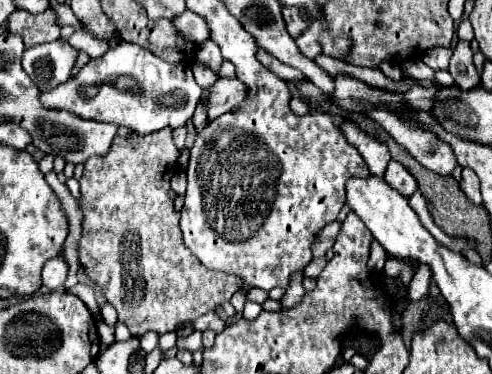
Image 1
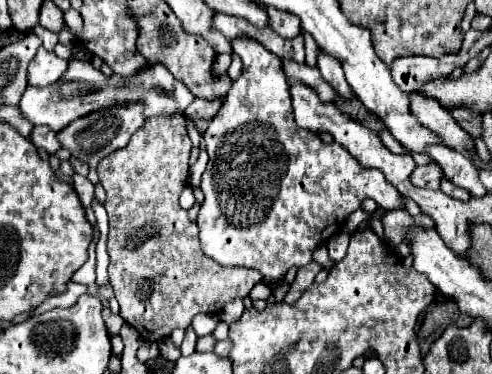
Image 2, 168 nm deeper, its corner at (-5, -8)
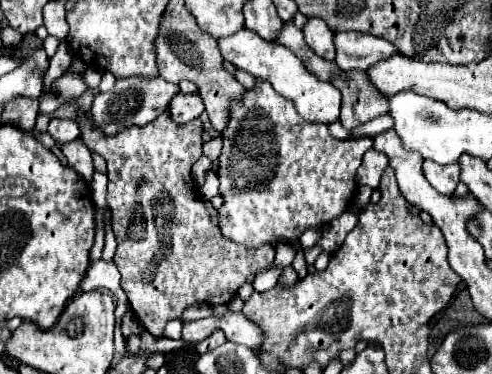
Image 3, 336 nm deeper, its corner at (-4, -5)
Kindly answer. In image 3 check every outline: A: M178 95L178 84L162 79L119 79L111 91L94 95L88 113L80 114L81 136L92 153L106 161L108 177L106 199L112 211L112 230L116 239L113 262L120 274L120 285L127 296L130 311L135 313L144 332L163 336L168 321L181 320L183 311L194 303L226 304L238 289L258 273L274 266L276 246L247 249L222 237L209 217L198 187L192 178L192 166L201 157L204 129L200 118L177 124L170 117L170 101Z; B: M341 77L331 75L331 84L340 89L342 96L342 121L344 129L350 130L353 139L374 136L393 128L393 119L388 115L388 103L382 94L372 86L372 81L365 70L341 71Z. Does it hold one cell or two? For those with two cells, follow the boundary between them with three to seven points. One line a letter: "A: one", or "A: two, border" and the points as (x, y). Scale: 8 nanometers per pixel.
A: two, border (168, 107), (146, 124), (134, 125), (110, 136), (93, 129), (87, 123), (87, 114)
B: two, border (387, 113), (380, 114), (365, 123), (349, 129)

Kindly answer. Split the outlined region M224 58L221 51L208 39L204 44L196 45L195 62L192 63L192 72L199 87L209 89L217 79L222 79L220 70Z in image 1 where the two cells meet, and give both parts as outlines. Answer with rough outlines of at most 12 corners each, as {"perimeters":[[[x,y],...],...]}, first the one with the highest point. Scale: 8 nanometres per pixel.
{"perimeters":[[[208,39],[196,45],[195,62],[205,65],[218,79],[221,51]],[[192,63],[199,87],[209,89],[218,78],[205,65]]]}

